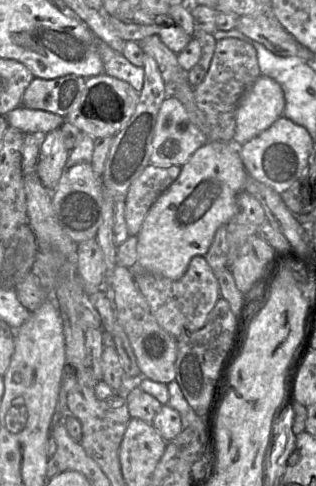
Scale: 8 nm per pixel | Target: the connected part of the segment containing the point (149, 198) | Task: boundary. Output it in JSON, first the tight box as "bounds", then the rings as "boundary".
{"bounds":[125,166,181,236],"boundary":[[[147,166],[130,185],[125,198],[125,218],[129,236],[137,236],[156,199],[178,178],[181,166]]]}

